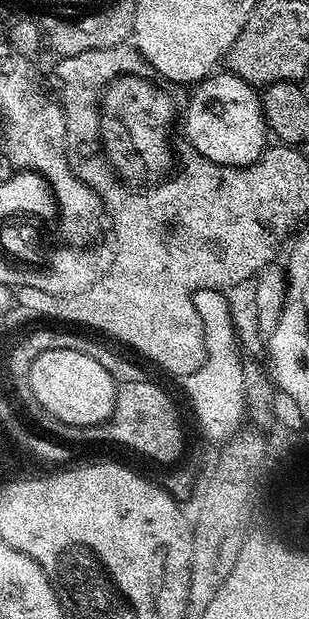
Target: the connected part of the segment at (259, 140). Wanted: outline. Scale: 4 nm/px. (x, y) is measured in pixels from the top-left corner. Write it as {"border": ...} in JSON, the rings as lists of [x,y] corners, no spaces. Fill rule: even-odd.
{"border":[[[218,71],[197,82],[194,94],[190,102],[185,102],[184,116],[180,121],[180,129],[186,140],[192,143],[192,147],[204,159],[208,159],[217,165],[231,165],[234,169],[240,169],[251,165],[256,159],[260,159],[268,148],[268,126],[266,117],[262,113],[262,98],[259,90],[250,85],[244,79],[229,71]]]}

